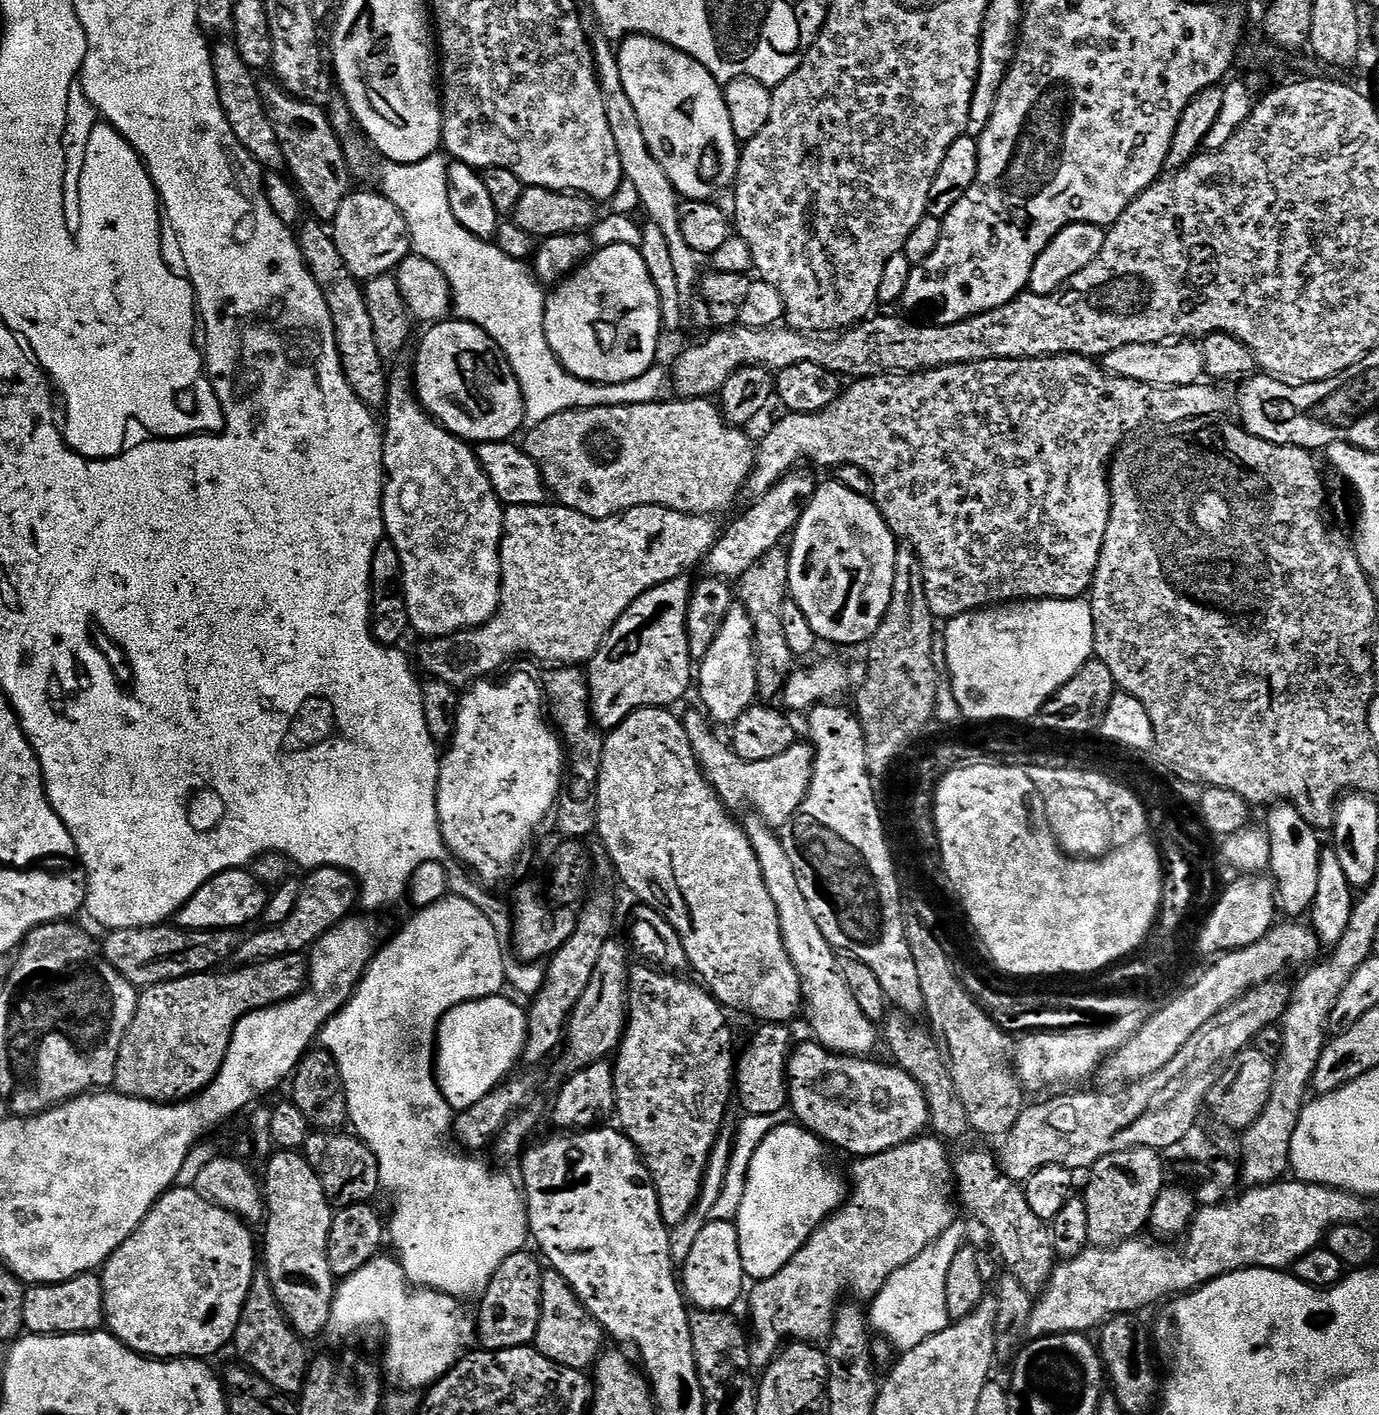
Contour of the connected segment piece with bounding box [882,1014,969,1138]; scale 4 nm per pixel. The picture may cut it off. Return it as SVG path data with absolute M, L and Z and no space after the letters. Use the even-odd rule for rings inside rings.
M889 1015L883 1021L882 1040L883 1043L884 1040L888 1043L888 1052L896 1059L893 1060L895 1067L908 1074L924 1092L924 1098L928 1104L928 1122L931 1131L940 1138L945 1138L944 1136L960 1136L963 1132L967 1133L969 1126L966 1110L962 1106L960 1099L956 1097L954 1082L950 1078L945 1057L938 1047L937 1041L927 1031L924 1033L916 1025L916 1022L909 1019L907 1015L895 1015Z

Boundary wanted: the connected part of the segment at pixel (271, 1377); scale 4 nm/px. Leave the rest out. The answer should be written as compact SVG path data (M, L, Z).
M267 1295L249 1298L244 1301L240 1311L240 1320L232 1331L230 1348L236 1351L241 1365L249 1368L256 1376L260 1376L277 1393L304 1391L304 1381L308 1371L309 1361L304 1360L304 1348L292 1327L284 1318L275 1303Z

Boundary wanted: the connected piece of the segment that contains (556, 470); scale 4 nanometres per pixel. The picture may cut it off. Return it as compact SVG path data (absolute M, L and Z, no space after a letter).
M669 399L669 404L657 402L654 404L635 404L634 406L614 406L613 408L571 408L569 412L556 412L547 420L541 420L528 432L528 437L522 441L522 447L527 456L540 466L540 474L545 489L557 496L559 503L565 508L573 508L576 512L590 517L592 520L601 520L607 516L617 516L619 512L628 512L638 506L657 504L675 512L688 512L691 516L706 516L716 514L719 508L724 508L736 496L736 491L745 487L750 475L750 465L754 460L754 444L743 436L739 427L729 427L721 417L715 403L707 399L677 400Z

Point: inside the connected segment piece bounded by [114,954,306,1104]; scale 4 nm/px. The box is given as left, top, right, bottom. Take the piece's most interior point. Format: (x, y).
(174, 1046)

